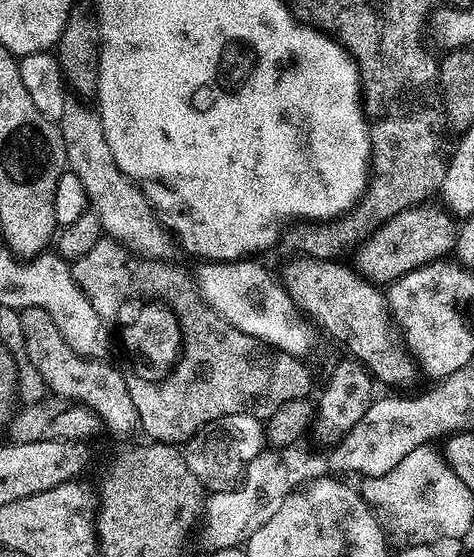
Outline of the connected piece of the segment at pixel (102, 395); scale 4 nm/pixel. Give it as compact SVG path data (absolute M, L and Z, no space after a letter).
M26 307L20 311L20 317L26 353L53 396L71 399L74 403L89 407L105 428L117 427L120 431L137 430L140 407L132 400L132 391L128 388L122 372L115 371L108 361L90 359L70 349L70 345L62 341L62 333L58 333L58 325L50 321L50 313L37 307Z

